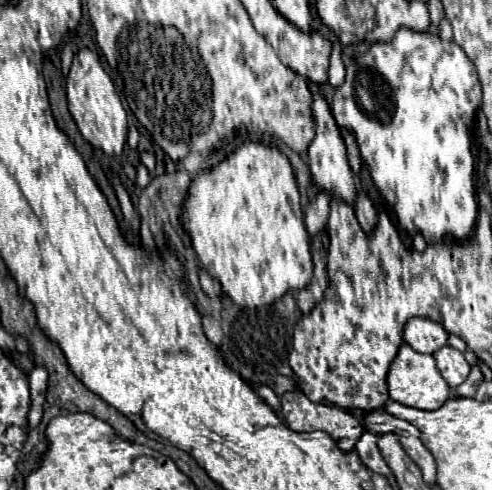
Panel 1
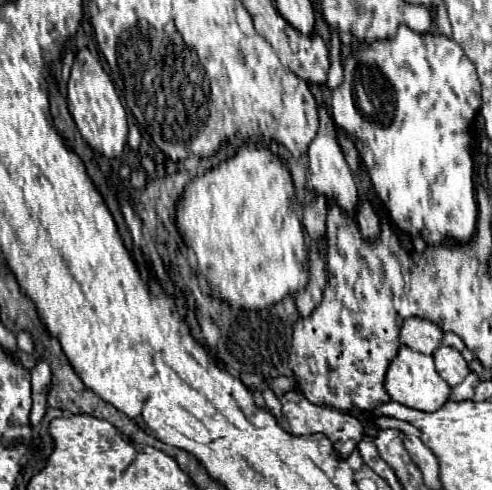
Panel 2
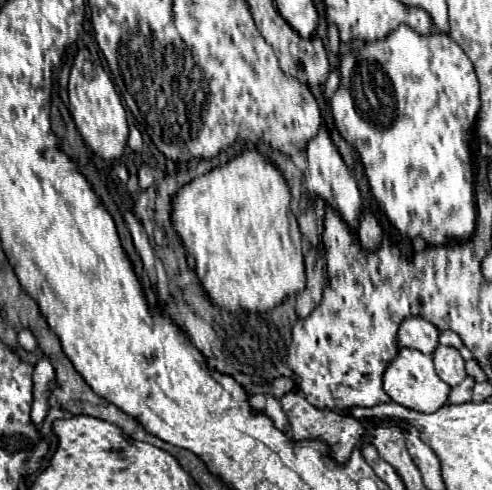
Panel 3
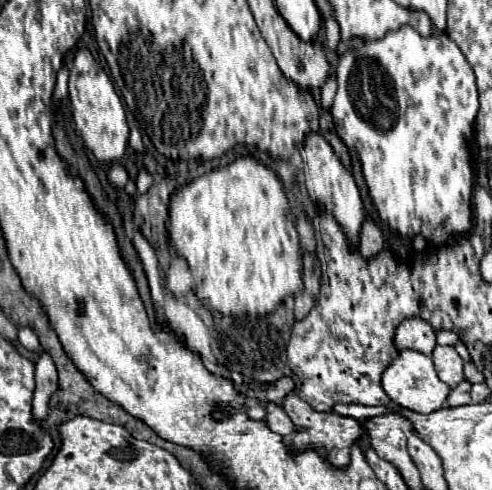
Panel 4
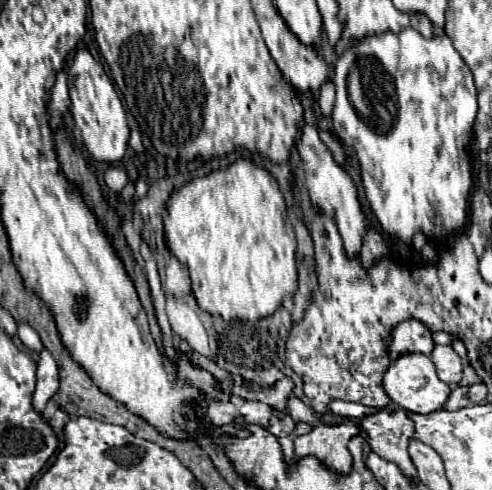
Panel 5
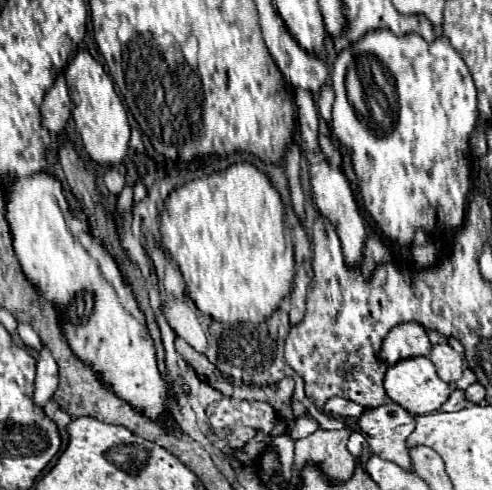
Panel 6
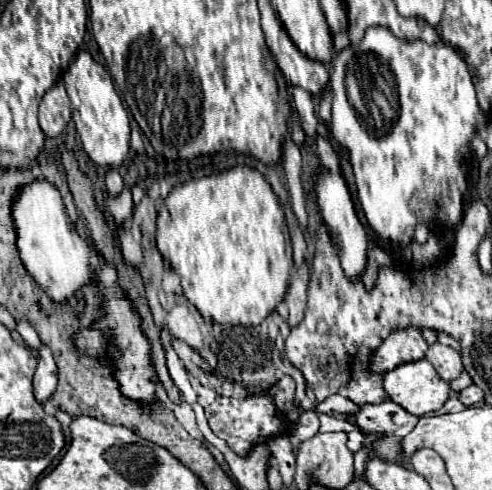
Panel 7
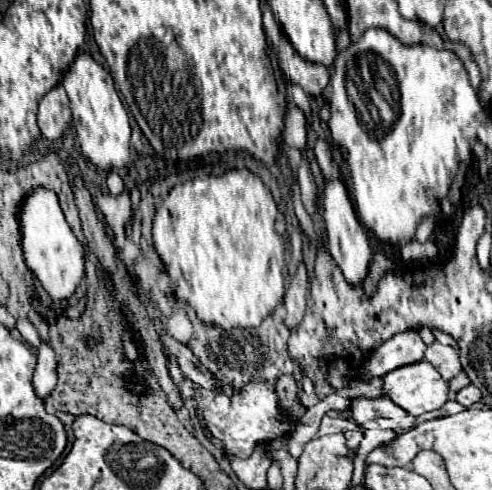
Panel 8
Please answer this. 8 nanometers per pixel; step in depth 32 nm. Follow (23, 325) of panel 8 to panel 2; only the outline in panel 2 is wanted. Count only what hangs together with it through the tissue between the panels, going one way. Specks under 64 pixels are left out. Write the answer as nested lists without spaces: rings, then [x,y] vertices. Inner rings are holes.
[[[19,332],[16,337],[18,349],[29,354],[34,353],[34,342],[27,332]]]

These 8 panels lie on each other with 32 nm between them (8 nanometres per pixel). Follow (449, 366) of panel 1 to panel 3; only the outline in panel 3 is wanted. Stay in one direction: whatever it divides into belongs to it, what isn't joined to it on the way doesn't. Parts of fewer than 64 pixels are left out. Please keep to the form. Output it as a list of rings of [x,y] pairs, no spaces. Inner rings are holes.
[[[438,346],[432,354],[434,366],[438,376],[448,384],[456,386],[466,378],[466,368],[464,368],[464,358],[456,348],[450,346]]]

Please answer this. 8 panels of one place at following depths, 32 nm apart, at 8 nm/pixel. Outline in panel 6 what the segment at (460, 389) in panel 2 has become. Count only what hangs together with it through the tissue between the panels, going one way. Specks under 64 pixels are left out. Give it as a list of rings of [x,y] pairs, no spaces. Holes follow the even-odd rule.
[[[454,390],[452,394],[450,394],[450,398],[442,404],[442,412],[456,412],[456,410],[460,410],[460,408],[466,408],[470,402],[464,398],[464,390]]]

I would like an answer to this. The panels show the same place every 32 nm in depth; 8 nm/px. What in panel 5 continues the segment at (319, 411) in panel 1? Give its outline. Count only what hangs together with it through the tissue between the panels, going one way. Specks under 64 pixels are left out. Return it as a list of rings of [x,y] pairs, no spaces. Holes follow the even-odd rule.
[[[294,394],[288,398],[288,404],[286,404],[286,410],[290,414],[290,418],[298,424],[298,422],[304,422],[304,424],[310,424],[312,430],[304,436],[294,436],[294,458],[298,460],[300,456],[316,456],[320,458],[330,470],[338,472],[338,474],[348,474],[350,468],[352,468],[352,456],[348,452],[348,442],[352,436],[360,434],[360,428],[356,422],[352,422],[350,418],[342,418],[342,416],[336,416],[332,412],[326,412],[326,414],[314,414],[314,410],[310,406],[306,406],[300,398],[296,398]]]

